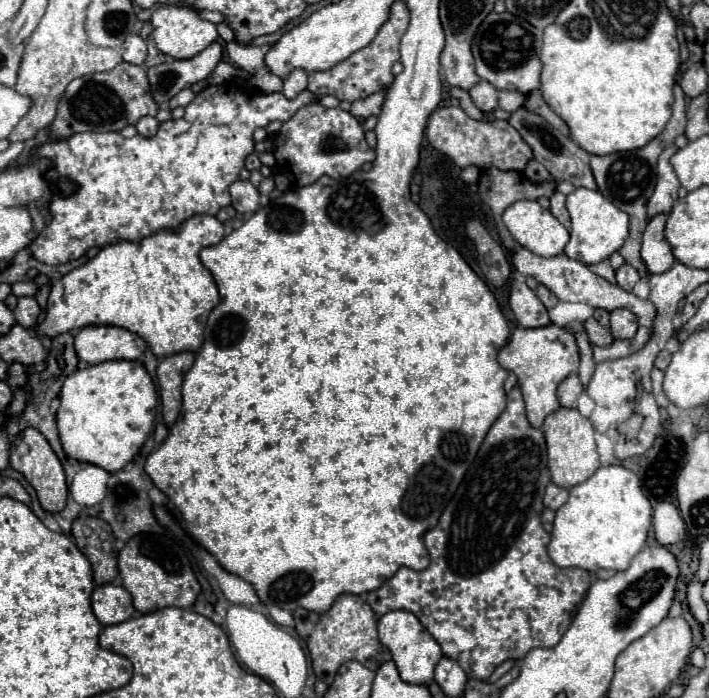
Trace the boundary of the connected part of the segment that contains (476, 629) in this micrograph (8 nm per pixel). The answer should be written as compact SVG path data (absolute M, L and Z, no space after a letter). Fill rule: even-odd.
M514 386L508 394L506 410L488 430L478 456L444 508L438 526L424 534L430 554L428 568L420 572L400 568L390 580L368 594L370 608L376 616L390 610L414 612L442 646L444 656L456 660L468 678L476 680L488 680L494 668L508 658L522 660L532 648L556 646L572 622L572 610L578 608L590 586L590 574L582 568L558 568L546 552L550 534L542 528L540 514L548 484L550 472L546 466L544 434L540 428L528 424L520 388Z

